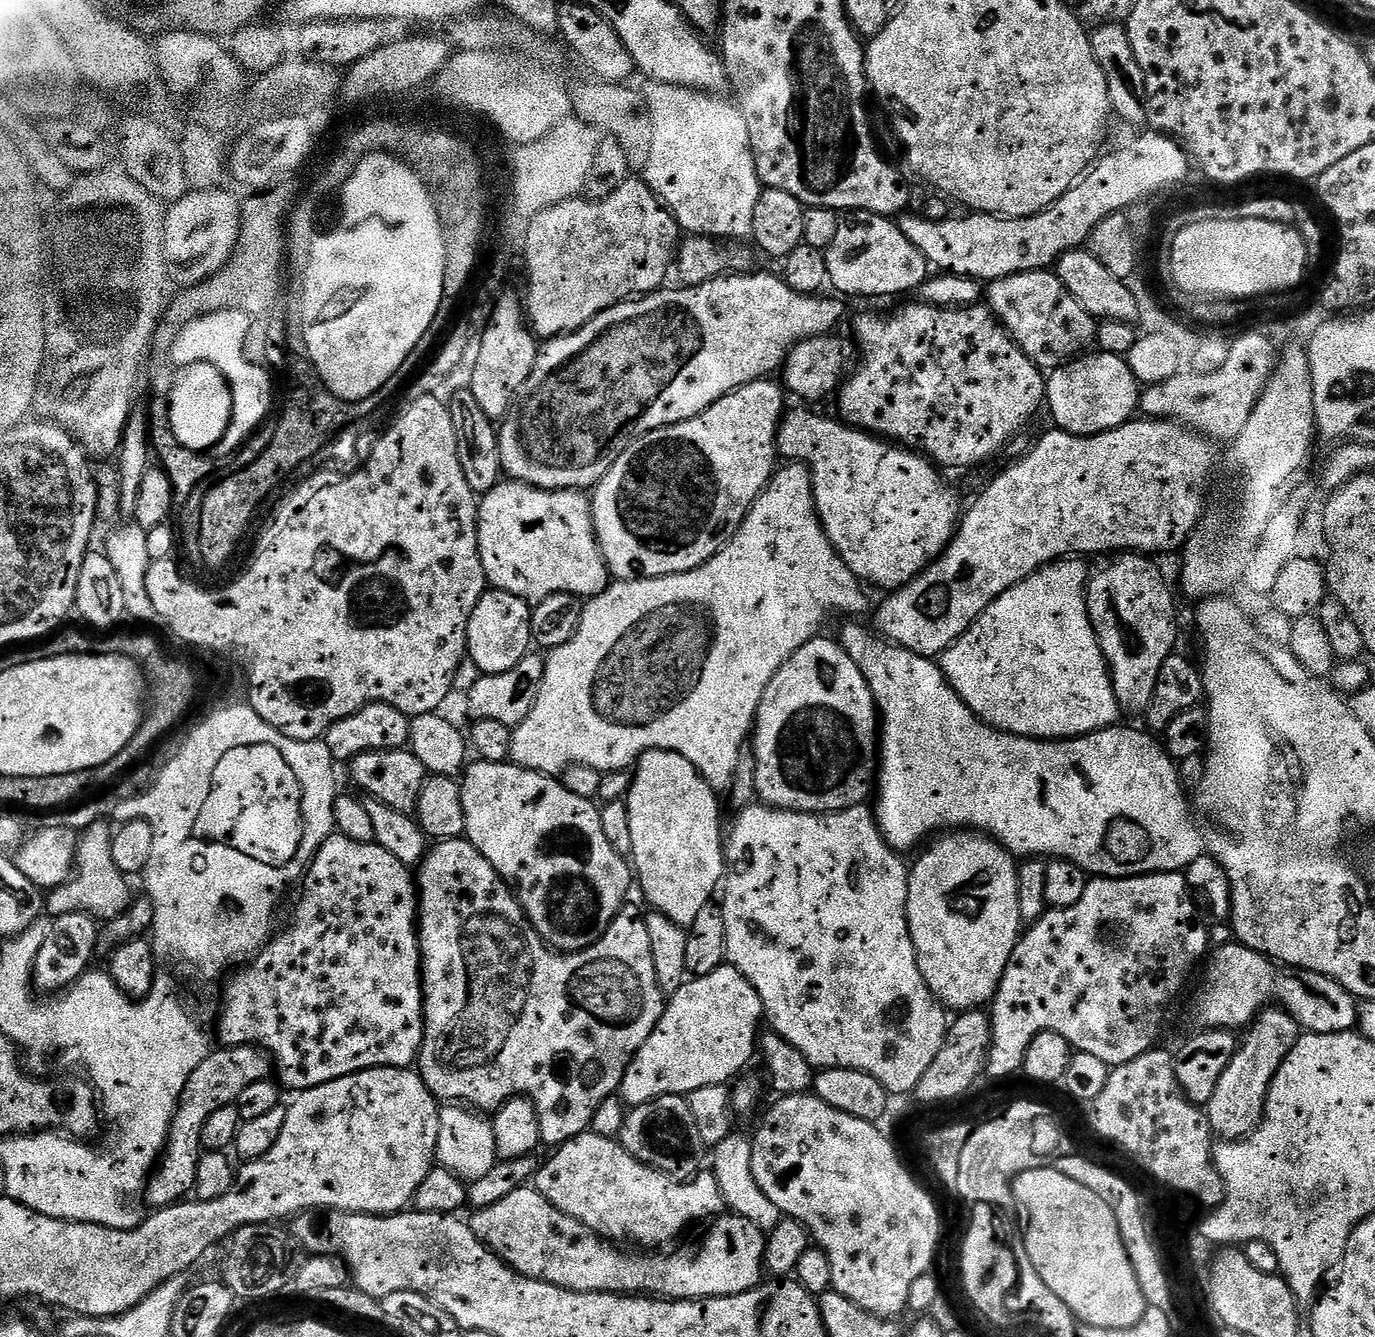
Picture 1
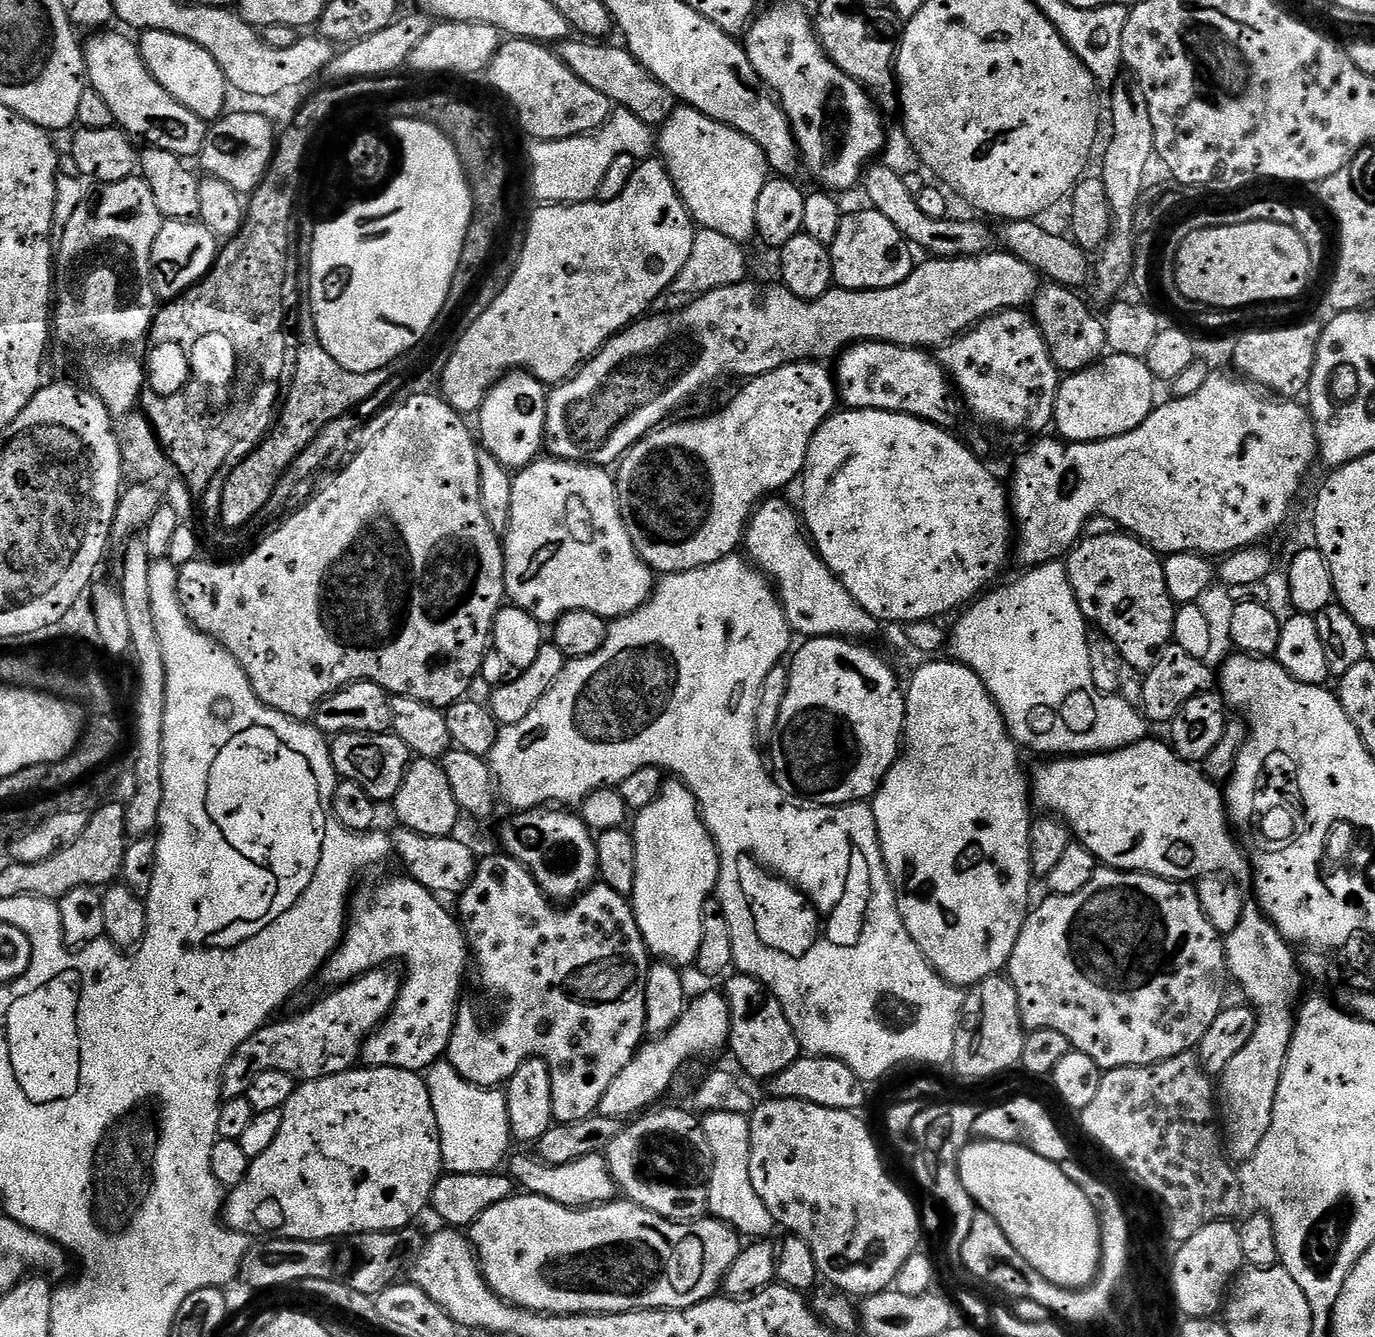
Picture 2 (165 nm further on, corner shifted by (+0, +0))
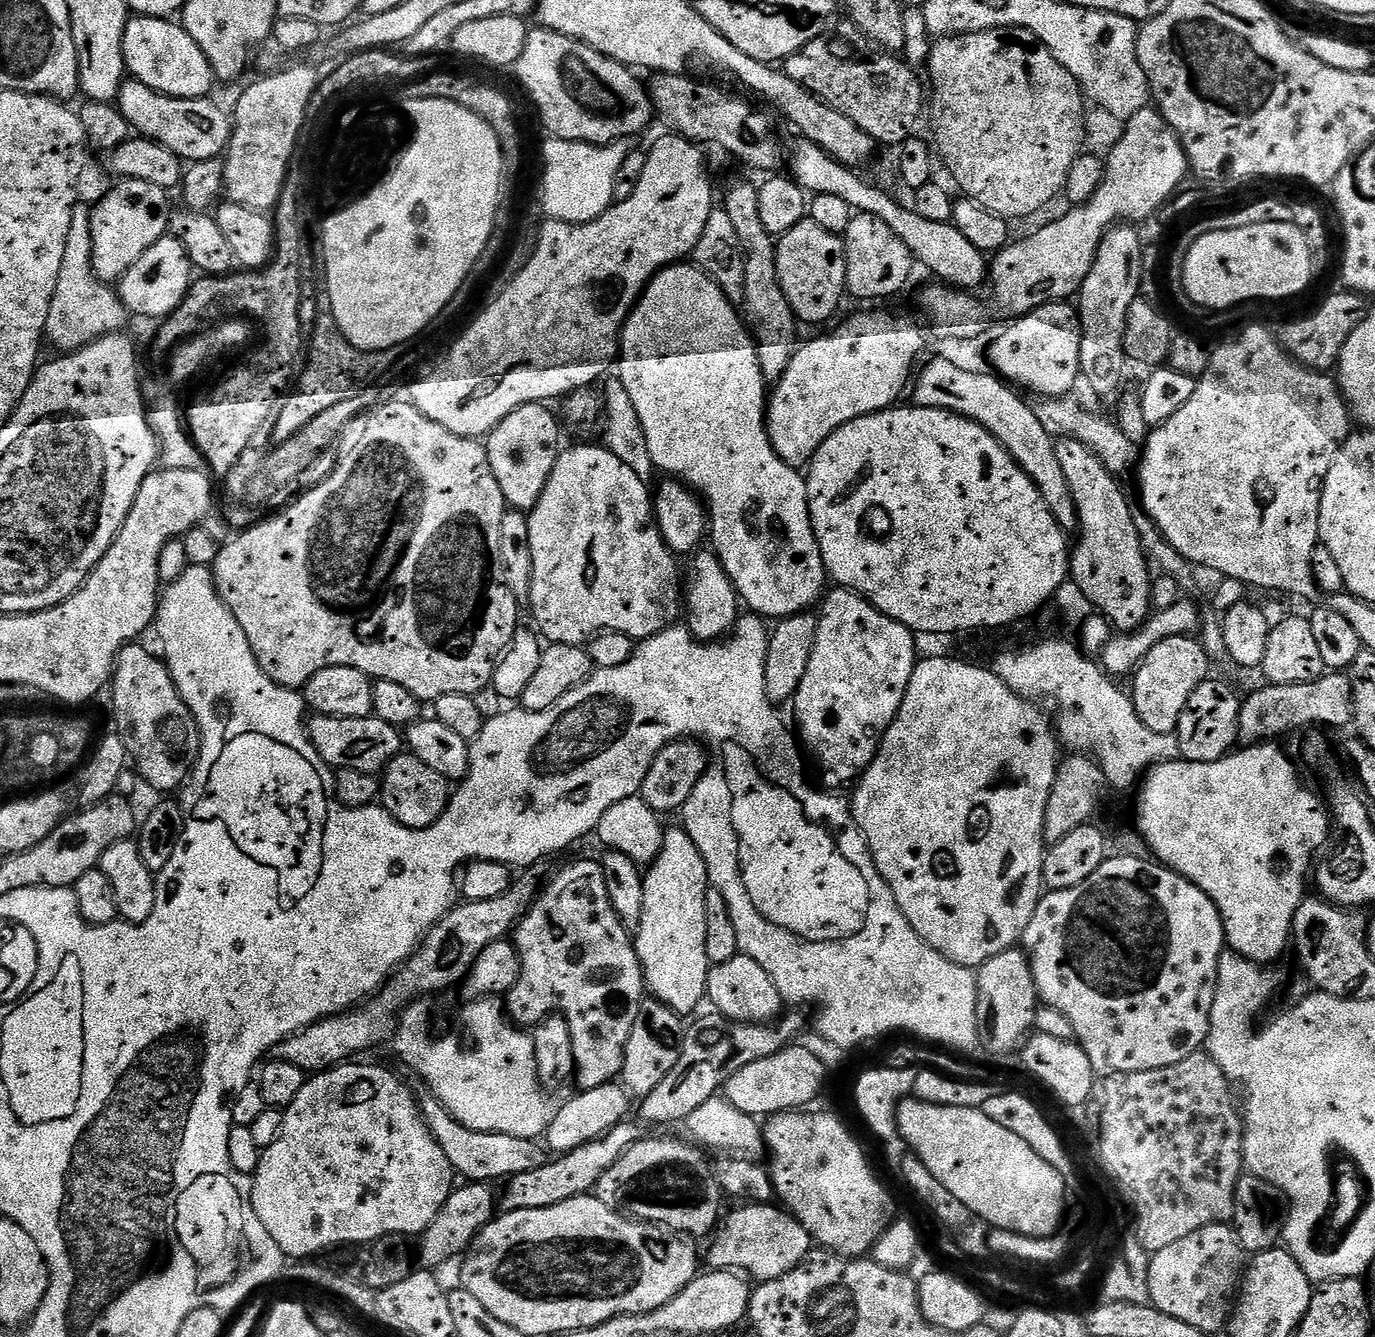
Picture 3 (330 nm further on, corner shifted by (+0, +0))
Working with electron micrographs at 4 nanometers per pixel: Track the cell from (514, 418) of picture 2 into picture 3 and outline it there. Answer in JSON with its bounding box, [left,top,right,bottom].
[486,403,561,510]

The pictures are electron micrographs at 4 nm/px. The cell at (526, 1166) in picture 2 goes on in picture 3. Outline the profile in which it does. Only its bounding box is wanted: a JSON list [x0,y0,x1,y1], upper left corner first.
[418,1094,546,1182]

